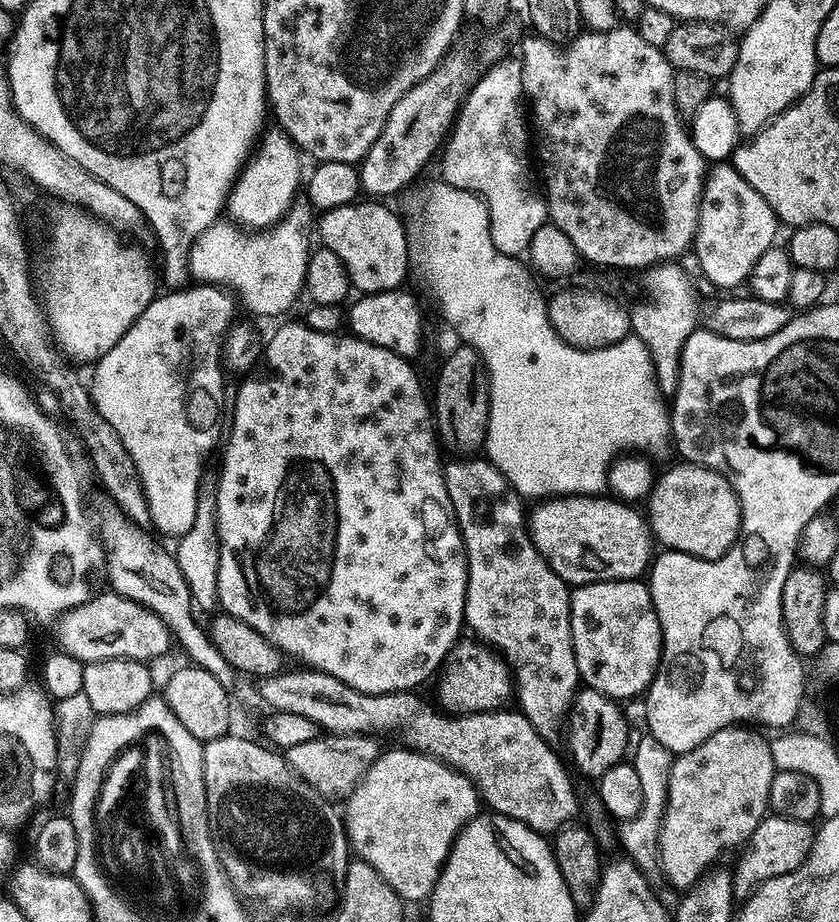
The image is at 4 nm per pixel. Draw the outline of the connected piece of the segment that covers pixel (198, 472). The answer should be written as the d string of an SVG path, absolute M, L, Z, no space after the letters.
M203 282L192 287L196 288L184 288L181 292L168 292L152 299L116 345L95 361L90 383L96 412L114 426L114 434L118 434L122 446L126 446L126 454L134 458L144 487L151 527L171 538L182 537L194 523L196 498L206 472L204 459L216 444L212 433L216 424L216 400L208 396L220 380L216 371L222 368L222 346L216 342L216 332L224 336L220 328L227 333L224 320L232 320L228 316L229 293L225 289Z

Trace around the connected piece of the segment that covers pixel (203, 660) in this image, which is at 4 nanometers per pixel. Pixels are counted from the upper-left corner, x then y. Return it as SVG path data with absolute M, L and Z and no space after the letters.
M128 527L128 530L120 531L116 536L103 537L105 545L105 575L108 584L112 586L115 595L121 599L132 600L139 606L148 608L152 613L158 614L174 635L189 660L195 667L206 670L214 675L218 684L224 689L235 689L238 674L219 654L213 642L209 639L207 631L200 628L192 614L194 601L189 594L182 572L178 570L175 557L162 550L152 547L148 532L137 527Z

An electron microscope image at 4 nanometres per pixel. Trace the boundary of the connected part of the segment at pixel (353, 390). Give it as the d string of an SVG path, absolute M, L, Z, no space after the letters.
M298 322L298 324L284 324L284 325L282 325L282 326L281 326L281 328L280 328L280 329L278 329L278 330L277 330L277 332L276 332L276 333L274 333L274 334L273 334L273 336L272 336L272 337L270 337L270 338L269 338L269 340L268 340L268 337L267 337L267 340L266 340L266 347L265 347L265 348L264 348L264 349L263 349L263 352L262 352L262 356L263 356L263 359L264 359L264 360L265 360L265 361L266 361L266 360L267 360L267 359L268 359L268 368L269 368L269 370L270 370L270 371L272 371L272 376L260 376L260 377L258 377L258 378L257 378L257 380L248 380L248 381L246 381L246 382L245 382L245 384L244 384L244 385L242 385L242 386L241 386L241 388L240 388L240 389L238 389L238 390L237 390L237 392L236 392L236 405L234 405L234 406L233 406L233 408L232 408L232 429L230 429L230 430L229 430L229 432L228 432L228 445L226 445L226 446L225 446L225 448L224 448L224 465L222 465L222 466L221 466L221 468L220 468L220 476L219 476L219 475L218 475L218 483L217 483L217 485L216 485L216 526L217 526L217 534L218 534L218 536L219 536L219 537L220 537L220 565L219 565L219 566L218 566L218 594L219 594L219 595L220 595L220 599L219 599L219 601L218 601L218 604L219 604L219 607L220 607L220 606L222 606L222 607L224 607L224 608L221 608L221 609L223 609L223 611L224 611L224 612L225 612L225 613L227 613L227 615L229 615L229 616L236 616L236 617L238 617L238 618L239 618L239 619L240 619L240 620L241 620L241 621L242 621L242 622L246 622L246 623L247 623L247 624L249 624L249 625L250 625L250 626L254 626L254 630L258 630L258 634L262 634L262 638L266 638L266 639L267 639L267 640L268 640L268 641L270 641L270 642L271 642L271 643L272 643L272 645L274 645L274 647L275 647L275 648L279 648L279 649L280 649L280 651L281 651L281 653L284 653L284 654L289 654L289 653L288 653L288 652L293 652L293 654L294 654L294 655L296 655L296 656L297 656L297 658L298 658L298 659L300 659L300 660L301 660L301 662L302 662L302 663L304 663L304 664L301 664L301 665L304 665L304 666L307 666L307 667L308 667L308 668L309 668L309 669L312 669L312 670L315 670L315 671L317 671L317 672L325 672L325 673L326 673L326 674L330 674L330 675L331 675L331 676L333 676L333 677L334 677L334 678L338 678L338 679L339 679L339 680L341 680L341 681L342 681L342 682L346 682L346 686L350 686L350 687L351 687L351 688L353 688L353 689L354 689L354 690L358 690L358 691L359 691L359 692L364 692L364 693L366 693L366 694L367 694L367 696L373 696L373 695L374 695L374 694L386 694L386 693L387 693L387 692L407 692L407 691L409 691L409 690L416 690L416 689L419 689L419 687L418 687L418 686L419 686L419 684L420 684L420 683L422 683L422 682L423 682L423 680L428 680L428 679L430 679L430 678L431 678L431 676L432 676L432 671L434 671L434 670L435 670L435 668L436 668L436 667L437 667L437 668L436 668L436 671L437 671L437 669L439 669L439 668L440 668L440 667L441 667L441 665L443 665L443 664L444 664L444 663L445 663L445 661L447 661L447 658L448 658L448 654L449 654L449 652L451 652L451 651L452 651L452 649L453 649L453 648L455 648L455 647L456 647L456 645L457 645L457 643L458 643L458 641L459 641L459 640L460 640L460 639L461 639L461 636L460 636L460 628L461 628L461 629L463 629L463 628L464 628L464 627L465 627L465 622L464 622L464 599L465 599L465 598L466 598L466 590L467 590L467 589L468 589L468 558L467 558L467 556L465 556L465 554L464 554L464 539L463 539L463 538L461 538L461 536L460 536L460 528L459 528L459 526L458 526L458 525L457 525L457 524L456 524L456 518L455 518L455 516L453 516L453 514L452 514L452 510L451 510L451 507L450 507L450 505L449 505L449 502L448 502L448 491L447 491L447 490L446 490L446 486L445 486L445 485L444 485L444 473L443 473L443 471L442 471L442 459L441 459L441 460L440 460L440 456L439 456L439 454L438 454L438 453L436 453L436 446L437 446L437 443L436 443L436 440L435 440L435 437L434 437L434 426L433 426L433 423L432 423L432 422L431 422L431 421L430 421L430 404L429 404L429 401L428 401L428 400L427 400L427 399L426 399L426 396L425 396L425 400L424 400L424 394L423 394L423 392L422 392L422 391L421 391L421 390L420 390L420 380L419 380L419 378L418 378L418 377L416 377L416 372L415 372L415 370L414 370L414 369L412 369L412 368L411 368L411 366L410 366L410 365L408 365L408 364L411 364L411 363L409 363L409 361L408 361L408 360L407 360L407 359L405 359L405 357L402 357L402 356L399 356L399 355L398 355L398 354L397 354L397 352L391 352L391 351L390 351L390 350L386 350L386 349L385 349L385 348L383 348L383 347L382 347L382 346L374 346L374 345L373 345L373 344L371 344L371 343L369 343L369 341L368 341L368 340L361 340L361 339L360 339L360 338L359 338L359 337L358 337L358 336L356 336L356 335L354 335L354 334L352 334L352 335L350 335L350 334L347 334L347 335L348 335L348 336L340 336L340 335L341 335L341 334L337 334L337 333L336 333L336 332L335 332L335 331L330 331L330 332L318 332L318 331L316 331L316 330L314 330L314 329L310 329L310 328L308 328L308 327L307 327L307 326L306 326L306 325L305 325L305 323L302 323L302 322Z

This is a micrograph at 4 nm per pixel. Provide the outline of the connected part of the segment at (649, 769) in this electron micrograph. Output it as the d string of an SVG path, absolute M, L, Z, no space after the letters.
M644 734L637 746L632 750L632 763L641 780L642 808L638 814L630 819L619 823L618 836L623 848L627 851L627 857L635 861L640 868L645 870L654 869L659 865L659 839L661 822L664 818L665 802L668 800L668 782L671 761L668 753L656 738L650 734Z

